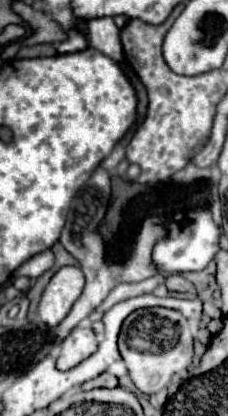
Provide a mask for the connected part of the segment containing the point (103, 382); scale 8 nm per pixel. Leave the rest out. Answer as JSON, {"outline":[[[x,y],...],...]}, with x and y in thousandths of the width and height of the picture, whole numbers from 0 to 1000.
{"outline":[[[461,894],[461,899],[443,899],[443,904],[425,904],[425,909],[390,913],[390,918],[373,918],[355,933],[364,938],[408,938],[408,933],[504,933],[504,928],[513,928],[513,909]]]}

